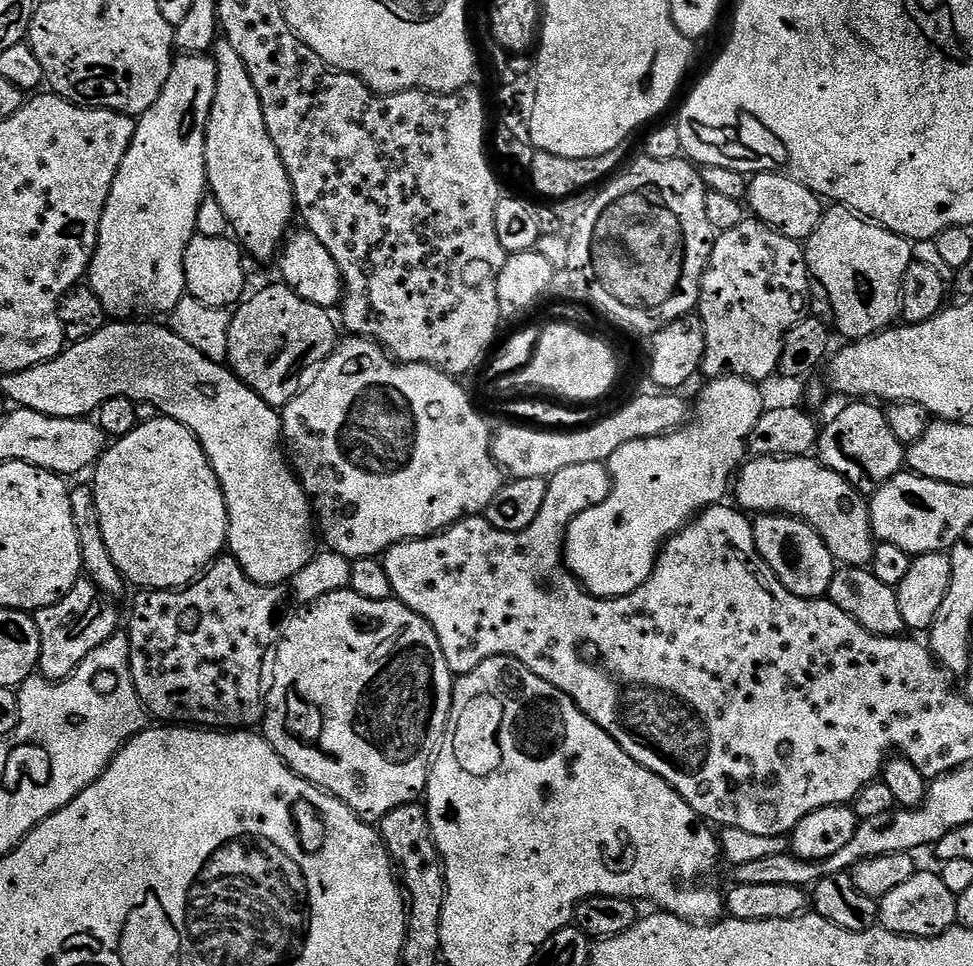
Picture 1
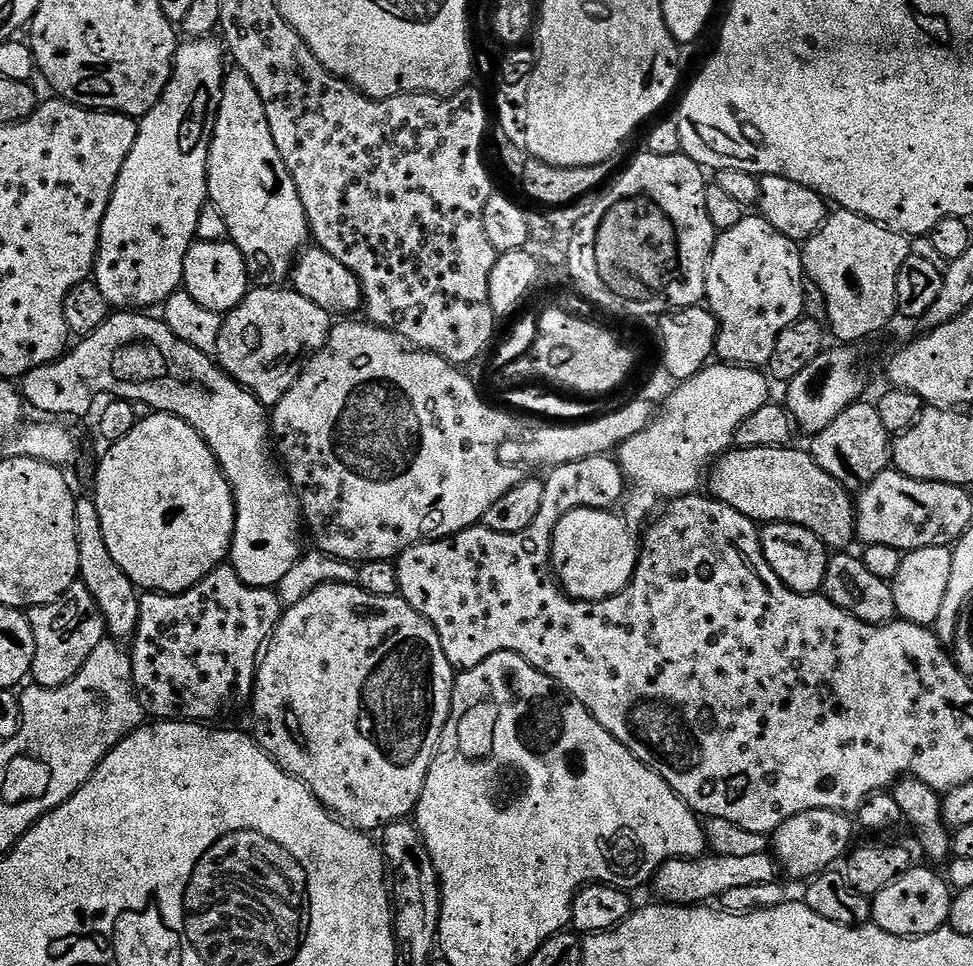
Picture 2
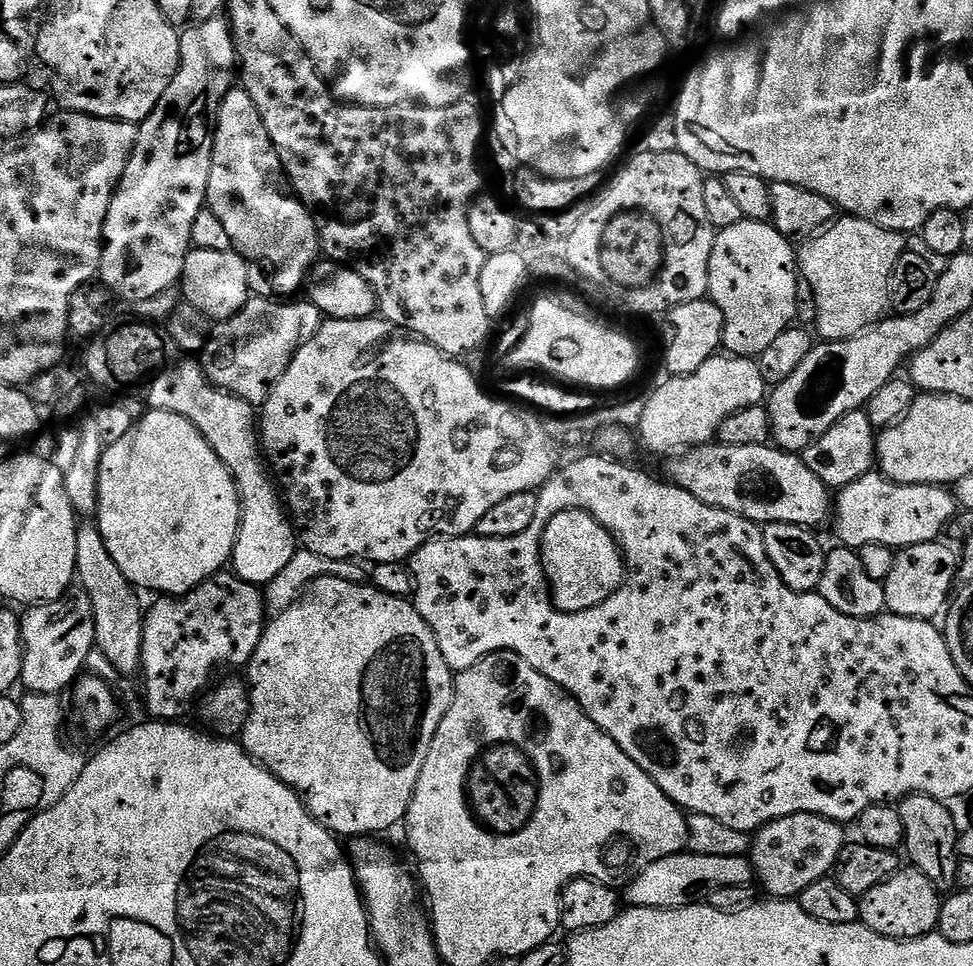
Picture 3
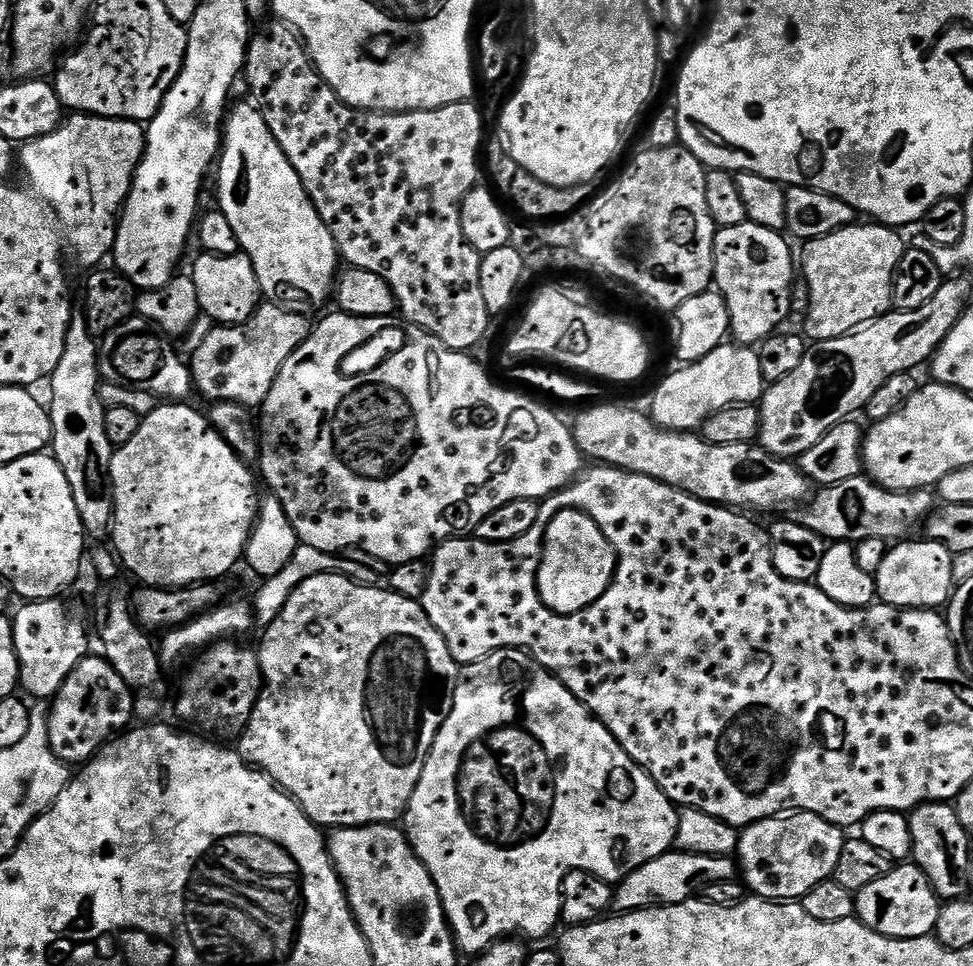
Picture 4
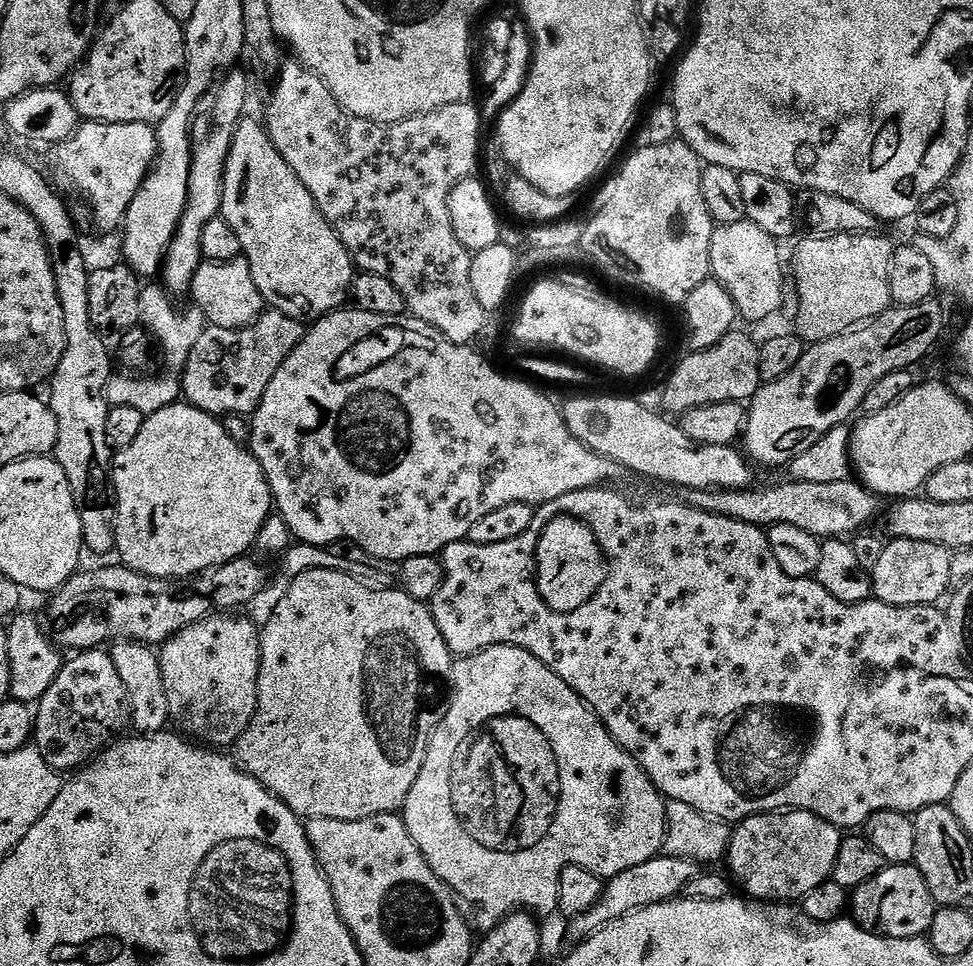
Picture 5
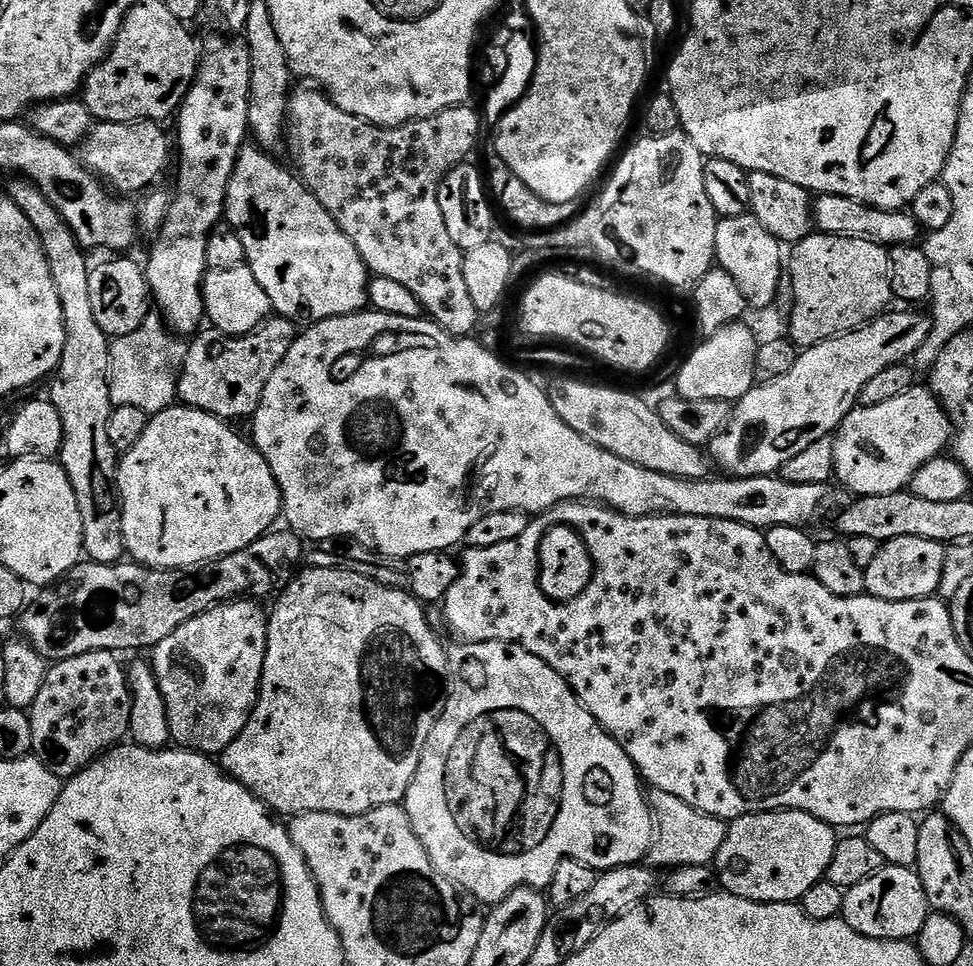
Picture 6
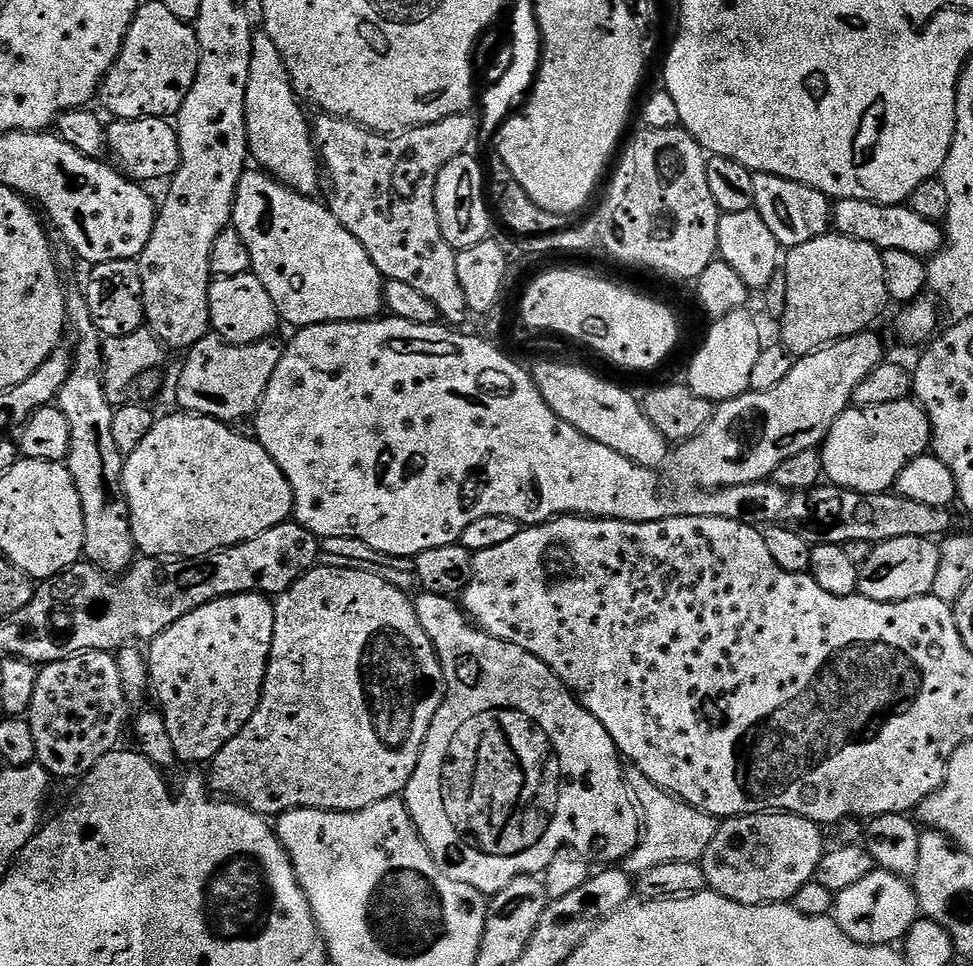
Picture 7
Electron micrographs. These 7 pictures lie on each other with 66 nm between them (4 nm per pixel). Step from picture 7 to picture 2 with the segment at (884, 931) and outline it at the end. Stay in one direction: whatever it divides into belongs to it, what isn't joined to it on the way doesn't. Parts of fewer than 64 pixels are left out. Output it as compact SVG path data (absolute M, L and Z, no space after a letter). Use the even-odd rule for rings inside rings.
M913 866L906 874L902 874L902 878L898 878L898 882L890 882L886 890L871 897L871 923L886 930L886 934L905 938L934 934L947 925L953 895L953 889L941 873L939 876L928 868Z

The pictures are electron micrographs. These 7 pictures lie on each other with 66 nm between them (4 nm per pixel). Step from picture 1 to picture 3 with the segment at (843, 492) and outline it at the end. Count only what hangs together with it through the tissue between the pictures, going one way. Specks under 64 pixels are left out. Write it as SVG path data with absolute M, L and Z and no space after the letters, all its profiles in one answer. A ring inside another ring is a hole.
M719 442L701 444L687 454L673 459L669 464L672 465L669 466L667 475L671 483L694 494L694 498L706 502L706 506L730 510L761 526L797 524L799 528L816 530L819 529L819 524L824 524L827 520L829 523L830 515L834 510L833 493L828 485L822 482L822 478L818 478L818 474L814 474L814 470L806 466L803 455L785 452L784 449L775 447L771 443L758 446L730 446Z

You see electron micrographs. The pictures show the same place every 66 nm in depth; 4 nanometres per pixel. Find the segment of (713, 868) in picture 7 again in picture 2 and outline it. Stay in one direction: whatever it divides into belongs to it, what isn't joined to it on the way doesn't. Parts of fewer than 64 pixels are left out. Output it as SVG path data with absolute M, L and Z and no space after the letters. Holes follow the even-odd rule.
M815 808L814 810L806 810L802 814L792 816L789 820L784 820L782 826L776 829L770 840L770 852L774 857L777 865L792 880L801 880L807 882L822 872L829 871L833 867L835 860L843 861L846 853L853 847L852 841L852 824L854 828L854 820L851 815L835 812L834 810L822 810Z

